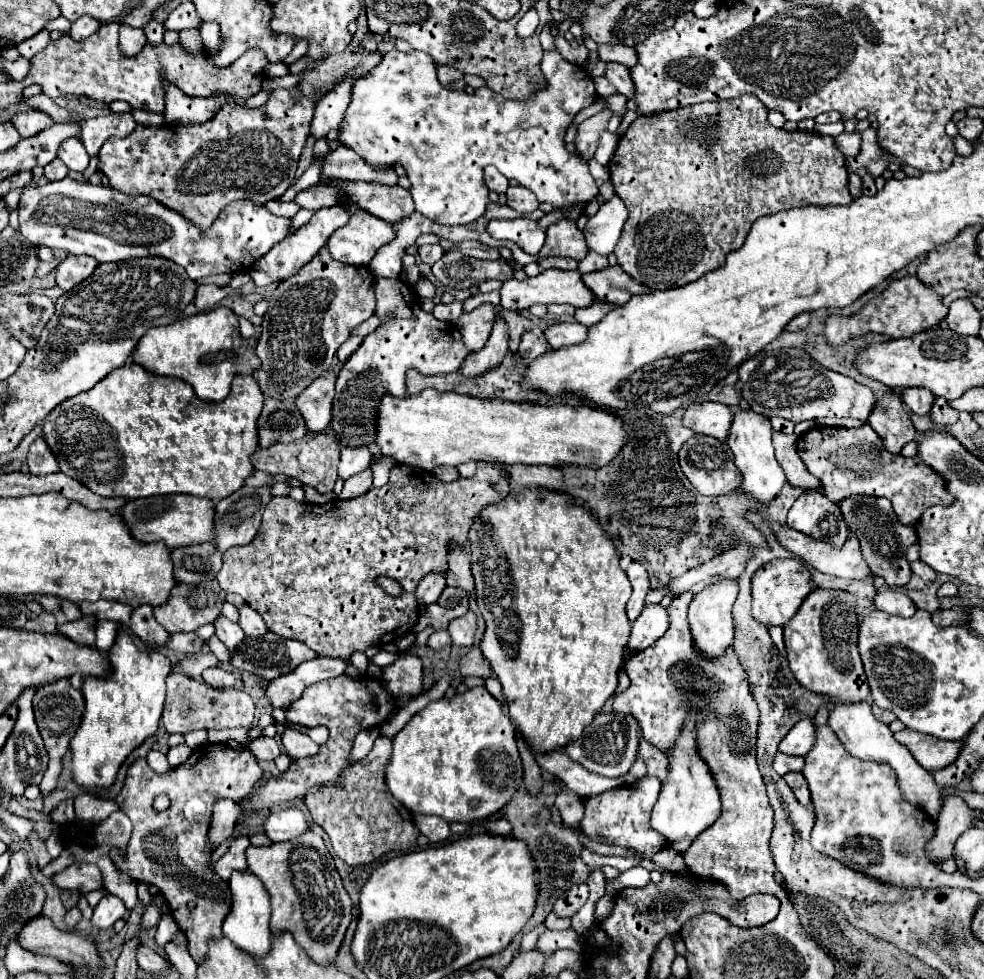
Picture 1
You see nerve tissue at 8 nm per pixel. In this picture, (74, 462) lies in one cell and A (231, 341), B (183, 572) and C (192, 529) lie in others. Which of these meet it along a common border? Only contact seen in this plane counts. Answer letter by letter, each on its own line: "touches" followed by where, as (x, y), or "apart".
A: touches (189, 383)
B: apart
C: touches (175, 493)

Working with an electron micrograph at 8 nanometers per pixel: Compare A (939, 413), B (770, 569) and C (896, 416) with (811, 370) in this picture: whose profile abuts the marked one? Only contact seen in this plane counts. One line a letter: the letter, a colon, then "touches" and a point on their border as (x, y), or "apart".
A: apart
B: apart
C: touches (871, 411)

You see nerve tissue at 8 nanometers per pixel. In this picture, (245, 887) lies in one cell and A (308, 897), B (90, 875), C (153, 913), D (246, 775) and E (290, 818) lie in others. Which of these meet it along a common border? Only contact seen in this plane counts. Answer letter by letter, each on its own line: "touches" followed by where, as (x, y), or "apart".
A: touches (269, 895)
B: apart
C: apart
D: touches (229, 908)
E: apart

